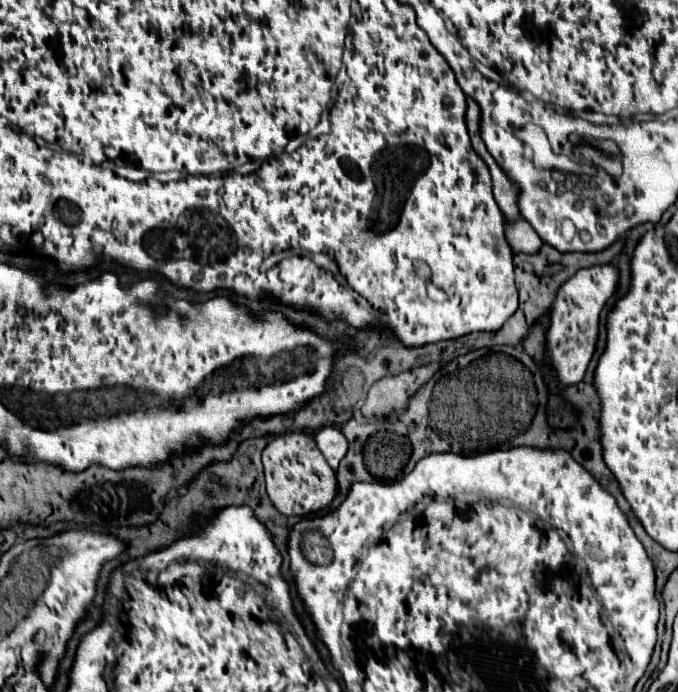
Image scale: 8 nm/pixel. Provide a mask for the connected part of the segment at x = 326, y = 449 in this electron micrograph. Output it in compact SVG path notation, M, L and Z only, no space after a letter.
M324 427L316 435L316 443L318 449L324 453L324 457L328 459L330 467L338 469L340 461L348 453L348 439L344 437L344 433L340 433L338 427Z

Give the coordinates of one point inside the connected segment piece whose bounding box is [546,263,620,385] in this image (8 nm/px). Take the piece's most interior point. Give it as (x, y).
(573, 334)

